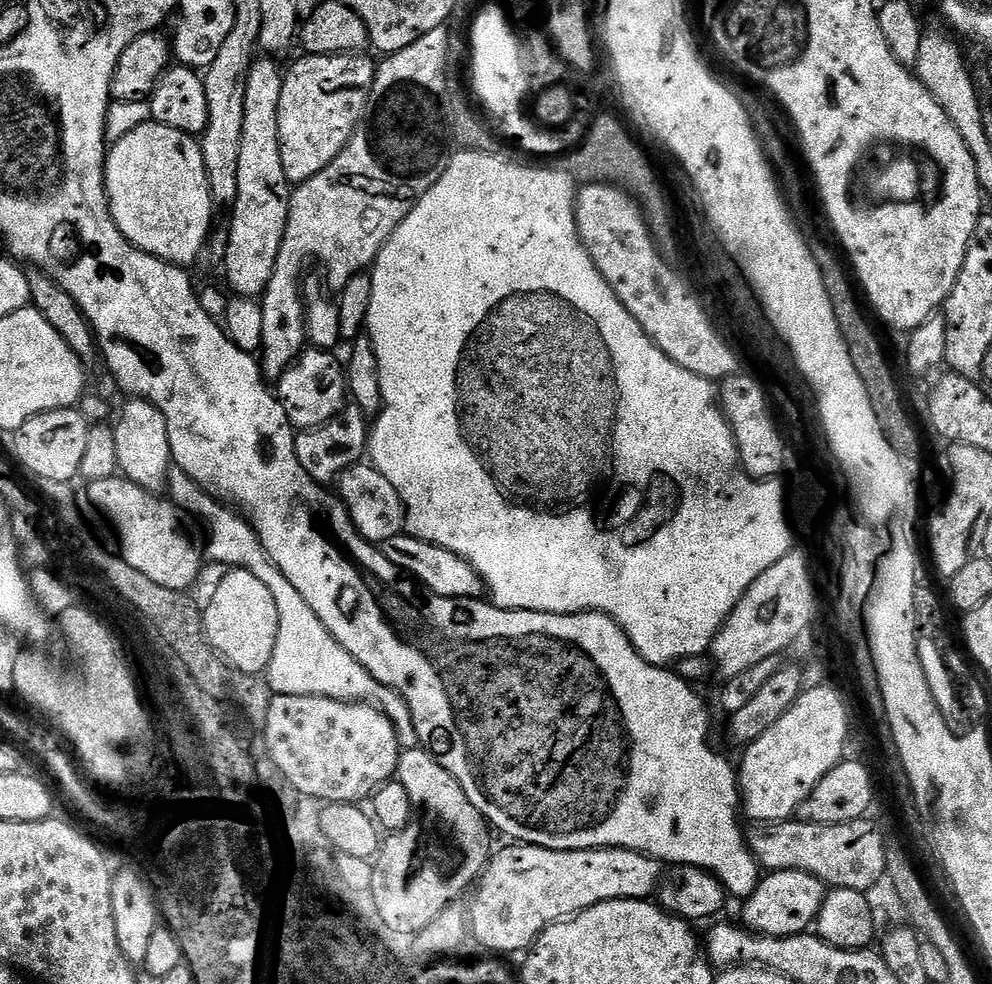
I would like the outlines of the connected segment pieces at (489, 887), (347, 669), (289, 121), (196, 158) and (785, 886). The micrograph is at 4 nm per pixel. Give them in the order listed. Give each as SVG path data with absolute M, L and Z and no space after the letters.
M513 843L512 848L504 848L500 853L497 851L495 855L489 859L488 867L484 869L478 880L478 887L475 889L476 901L472 904L472 912L470 908L470 936L473 941L477 940L484 948L489 948L492 952L520 952L531 949L535 944L541 932L552 924L559 924L560 921L569 919L573 916L579 916L585 912L587 908L598 906L607 900L647 900L653 894L652 891L656 887L659 889L660 884L660 868L661 861L656 860L652 856L647 856L644 852L635 852L629 848L591 848L590 850L550 850L542 846L534 846L533 844Z
M169 471L166 488L167 491L172 491L170 499L181 513L189 512L190 515L197 516L208 527L207 559L209 556L216 564L247 568L250 574L254 574L254 578L258 578L258 582L262 582L262 586L266 586L266 590L270 590L270 594L274 594L274 602L278 606L280 617L278 618L278 638L274 642L274 654L270 658L266 673L269 689L281 696L325 696L335 700L370 704L392 719L396 733L400 736L401 745L415 745L412 743L417 743L418 737L408 703L393 688L382 686L382 682L375 680L332 637L330 630L322 626L322 622L310 610L310 606L306 606L302 594L298 594L298 590L294 590L294 586L286 582L286 574L282 574L282 570L274 566L258 534L243 515L233 510L227 503L221 502L215 495L209 494L199 484L195 484L182 471Z
M341 54L339 56L301 55L301 60L292 69L283 73L282 98L278 98L278 142L282 150L282 170L286 170L289 185L305 184L314 174L326 170L338 154L350 142L356 127L364 116L368 95L378 67L374 59L367 60L364 54Z
M151 122L138 126L107 149L102 179L108 193L108 211L112 213L112 221L135 248L177 266L189 266L202 256L212 235L214 209L197 137Z
M768 872L743 901L743 927L761 936L798 936L815 925L826 895L826 885L805 872Z

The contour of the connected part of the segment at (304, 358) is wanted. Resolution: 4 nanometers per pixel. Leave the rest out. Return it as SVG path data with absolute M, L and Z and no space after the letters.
M305 347L300 357L281 374L275 385L274 392L280 397L282 410L286 410L286 418L290 418L293 428L300 432L308 432L330 422L346 406L349 390L345 365L336 355L332 350Z

